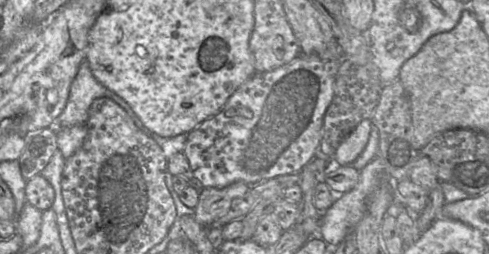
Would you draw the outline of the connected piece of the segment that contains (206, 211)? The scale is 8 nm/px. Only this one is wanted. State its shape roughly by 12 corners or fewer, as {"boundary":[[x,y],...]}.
{"boundary":[[250,185],[201,188],[195,220],[209,226],[224,215]]}

